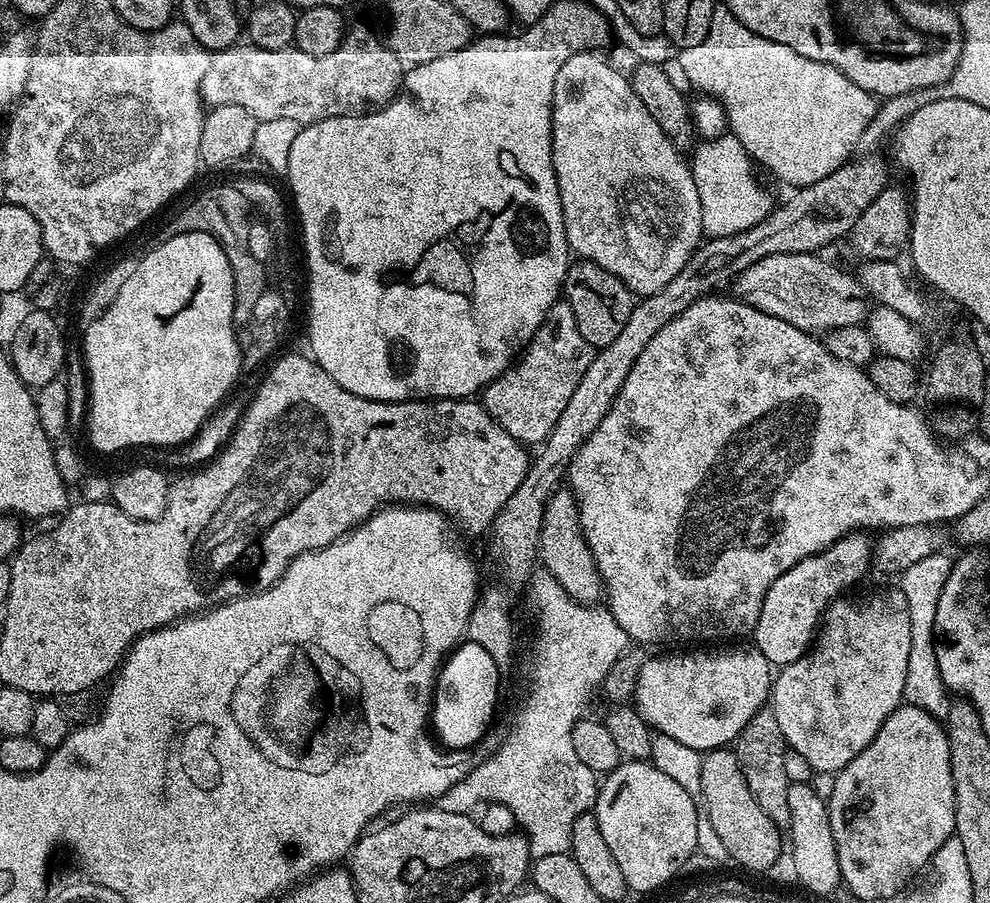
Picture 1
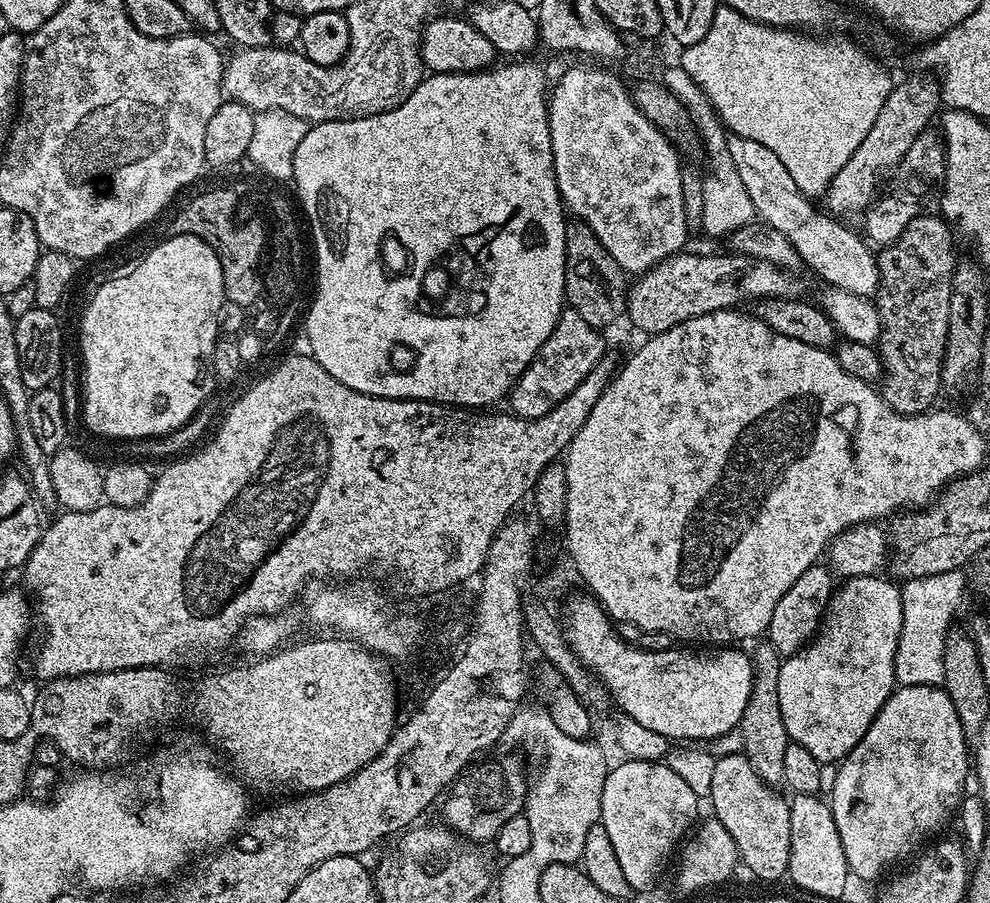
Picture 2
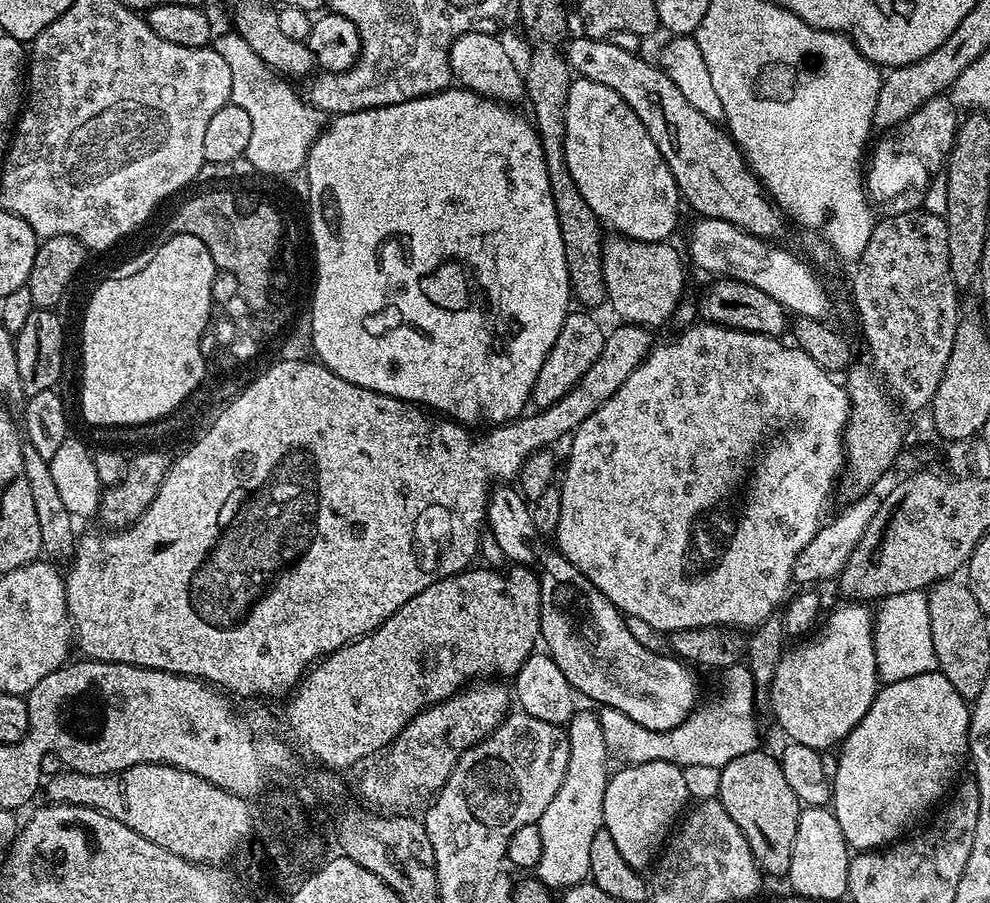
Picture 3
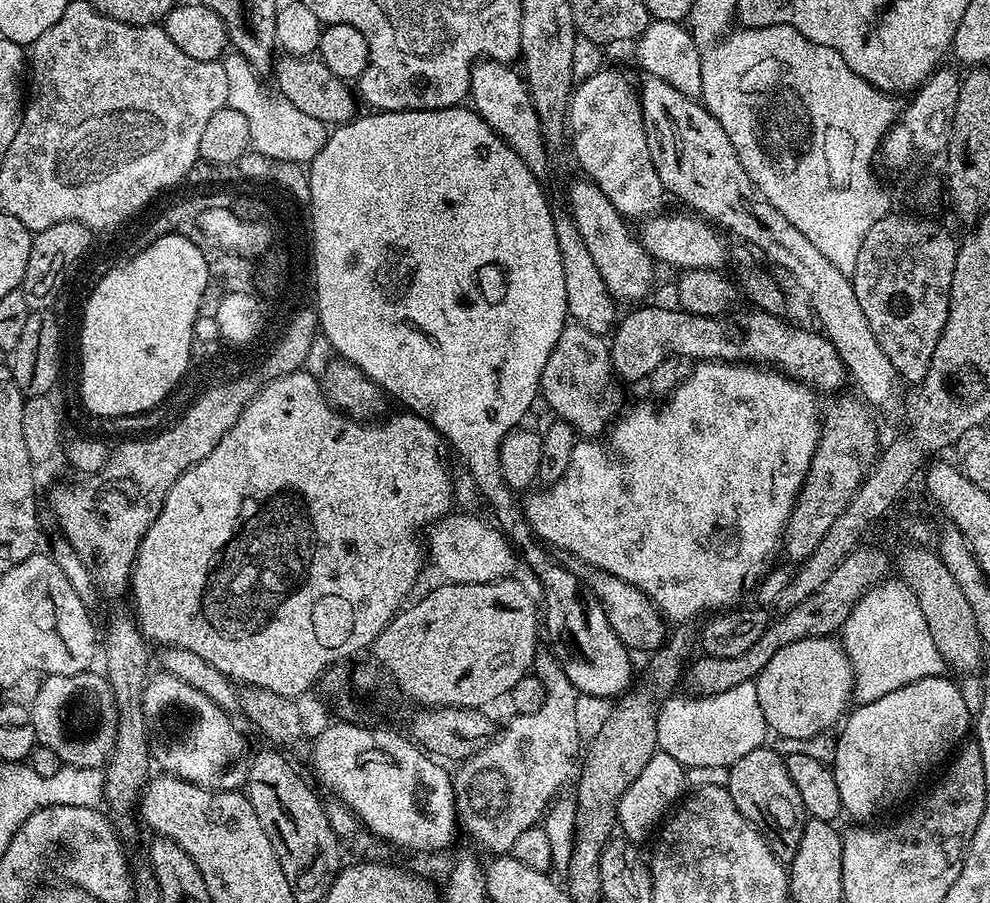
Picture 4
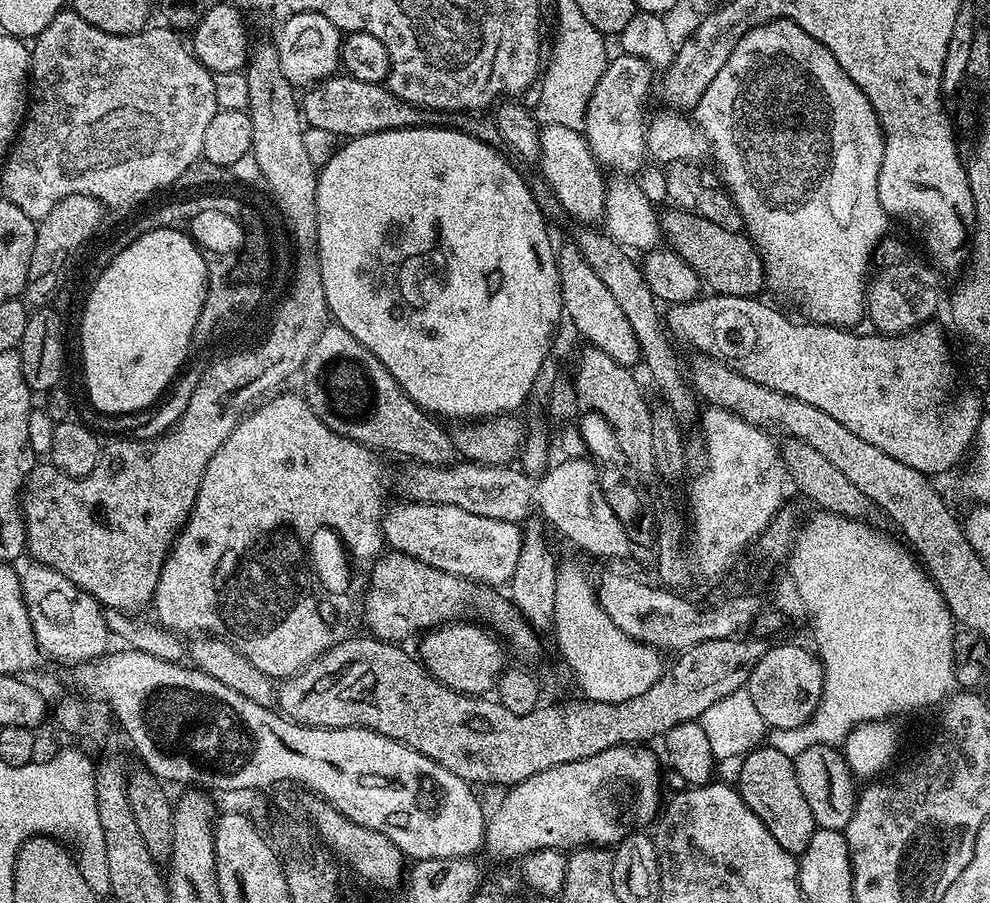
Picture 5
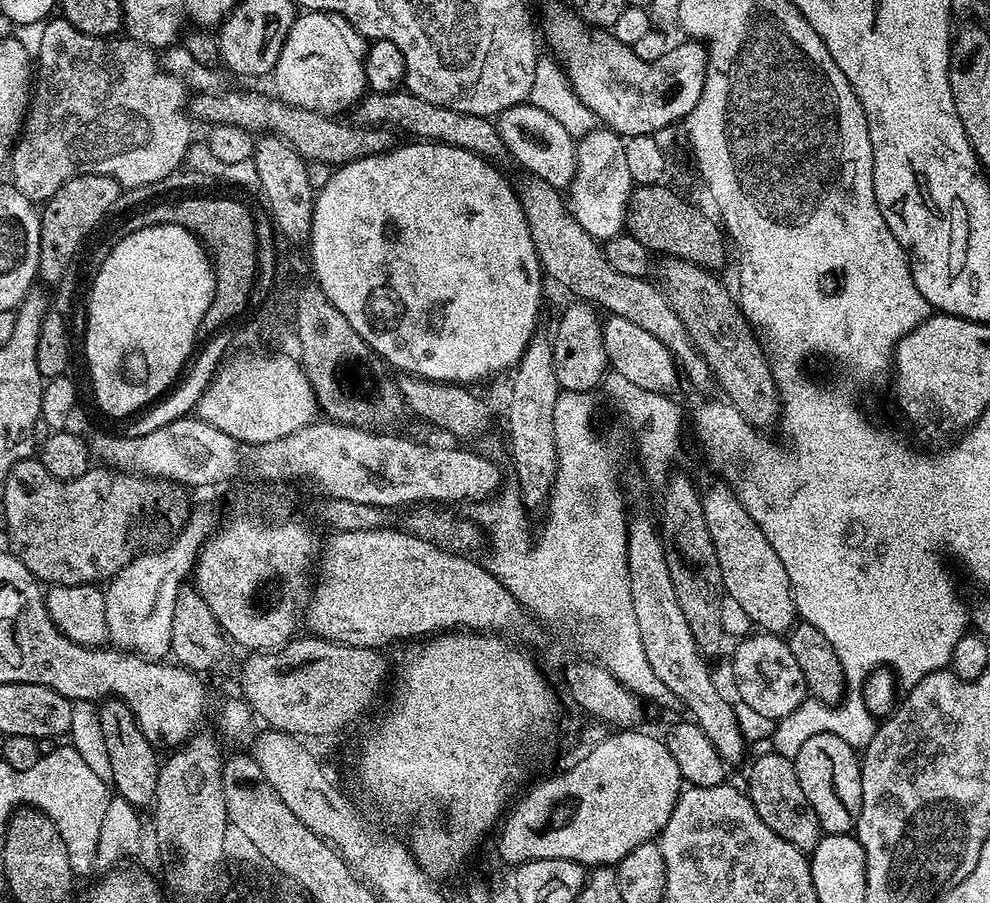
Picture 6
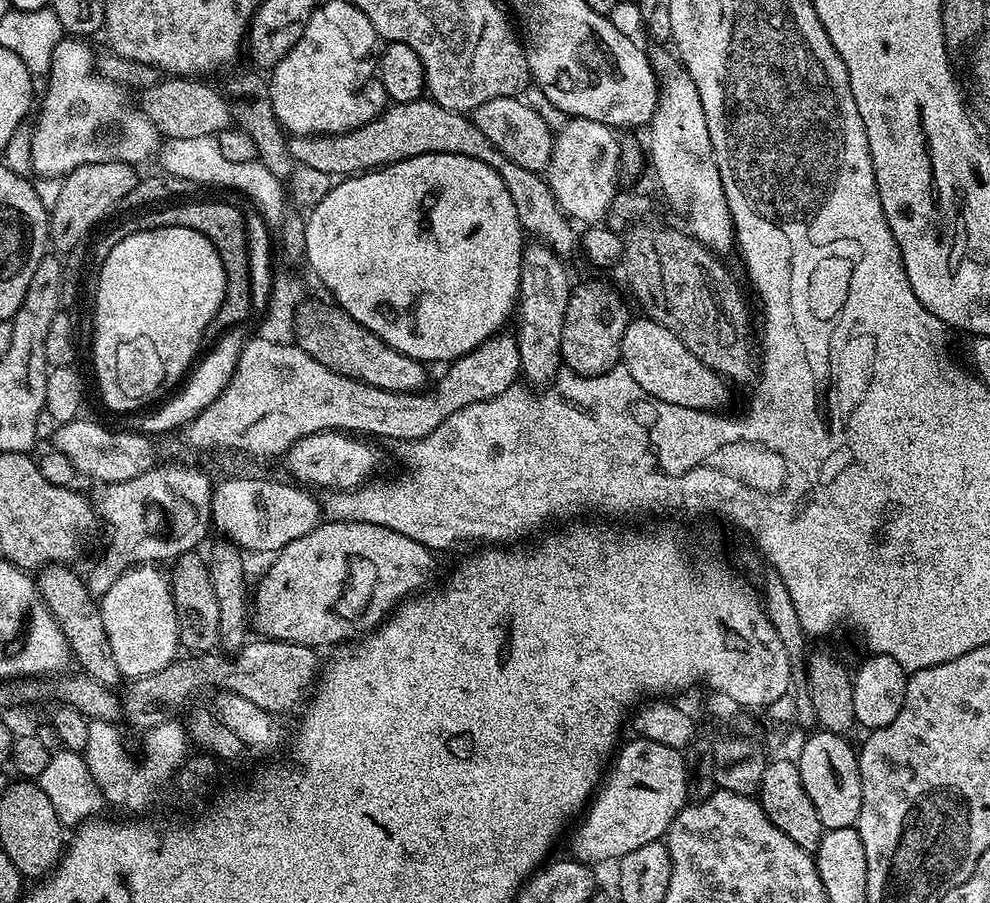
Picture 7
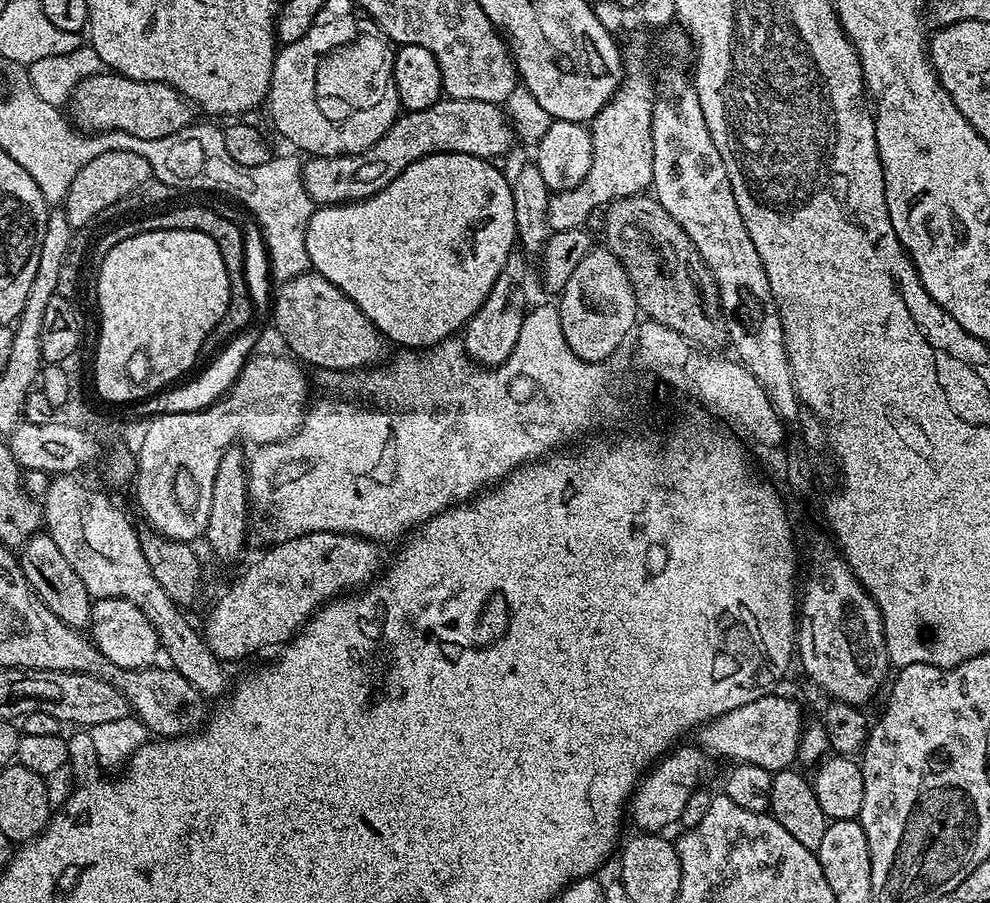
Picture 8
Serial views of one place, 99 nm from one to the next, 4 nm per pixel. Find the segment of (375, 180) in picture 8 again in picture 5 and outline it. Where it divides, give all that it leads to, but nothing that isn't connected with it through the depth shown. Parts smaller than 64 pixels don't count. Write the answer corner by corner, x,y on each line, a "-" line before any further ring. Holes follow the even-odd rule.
546,125
539,129
539,175
554,190
562,206
572,215
573,221
585,226
596,226
604,219
604,190
606,176
597,164
583,131
565,126

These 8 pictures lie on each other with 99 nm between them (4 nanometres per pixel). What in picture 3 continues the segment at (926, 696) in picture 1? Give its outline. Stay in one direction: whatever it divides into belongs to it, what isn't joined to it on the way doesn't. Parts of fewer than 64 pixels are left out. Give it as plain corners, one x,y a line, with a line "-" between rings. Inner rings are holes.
924,592
894,594
879,601
874,612
872,637
878,674
884,684
937,671
934,642
930,638
930,606

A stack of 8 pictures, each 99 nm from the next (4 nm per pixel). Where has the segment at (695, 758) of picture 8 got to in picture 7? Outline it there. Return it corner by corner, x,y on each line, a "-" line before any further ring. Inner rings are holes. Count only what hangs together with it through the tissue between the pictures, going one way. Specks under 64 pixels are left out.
625,739
617,747
606,775
579,821
581,824
571,829
571,855
582,864
597,866
603,860
619,862
630,850
646,846
646,842
664,840
668,827
689,799
685,753
679,748
662,746
662,742
631,739

